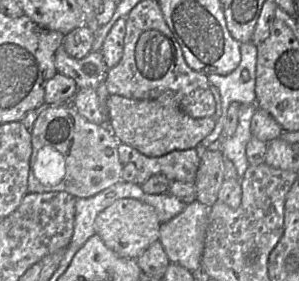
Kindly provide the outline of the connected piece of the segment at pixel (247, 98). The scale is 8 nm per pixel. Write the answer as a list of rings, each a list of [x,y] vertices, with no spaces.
[[[252,42],[240,45],[241,59],[239,65],[228,75],[210,74],[209,82],[219,90],[222,115],[215,119],[213,130],[198,144],[208,147],[220,137],[226,112],[232,102],[256,104],[255,81],[258,46]]]

